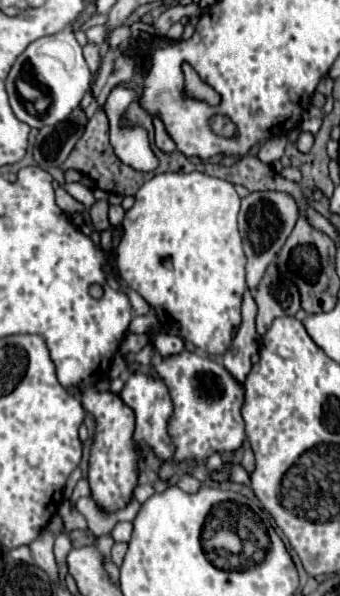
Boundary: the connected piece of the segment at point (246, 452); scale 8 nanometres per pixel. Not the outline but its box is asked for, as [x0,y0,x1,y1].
[223,442,255,474]

